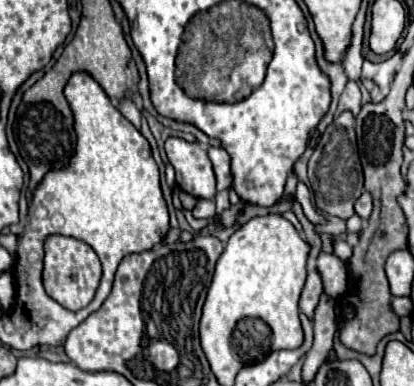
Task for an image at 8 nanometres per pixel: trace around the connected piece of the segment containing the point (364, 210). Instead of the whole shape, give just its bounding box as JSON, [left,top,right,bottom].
[355,192,371,220]

